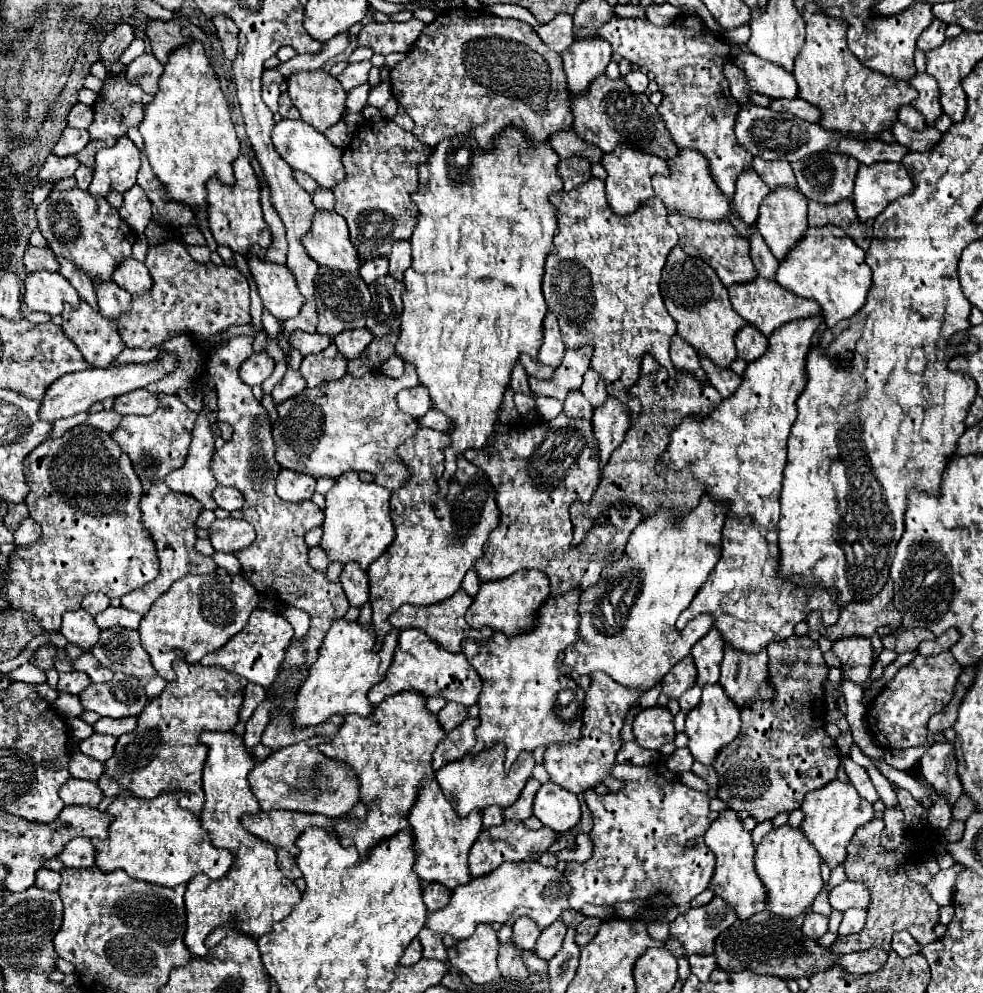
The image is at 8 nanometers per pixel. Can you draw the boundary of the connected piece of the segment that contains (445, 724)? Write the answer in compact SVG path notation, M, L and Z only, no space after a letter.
M449 701L441 711L439 711L439 723L441 723L441 727L445 729L445 731L451 731L451 729L455 729L461 721L465 721L467 719L467 711L469 711L469 707L465 707L465 705L453 705L453 701Z

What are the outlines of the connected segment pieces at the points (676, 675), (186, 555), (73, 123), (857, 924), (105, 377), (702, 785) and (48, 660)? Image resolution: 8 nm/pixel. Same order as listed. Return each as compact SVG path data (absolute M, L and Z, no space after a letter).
M685 657L685 661L679 661L677 665L673 665L673 669L663 677L661 681L663 693L669 699L679 699L681 693L685 693L695 685L695 679L697 679L697 669L693 663L693 657Z
M159 393L157 397L161 405L153 415L123 417L121 425L111 435L113 441L121 447L121 451L129 455L133 469L143 485L143 497L139 507L143 511L143 525L149 529L159 557L159 575L149 585L143 585L141 589L135 589L121 597L121 605L125 609L137 611L141 615L145 615L149 607L155 603L155 599L161 597L183 575L187 573L203 575L203 573L213 573L217 569L217 563L211 557L203 557L195 551L195 541L197 541L195 521L203 509L201 503L185 493L175 493L165 485L167 473L179 469L179 465L185 463L197 413L191 411L185 403L181 403L177 395Z
M77 103L73 105L71 113L69 113L69 127L79 127L79 129L87 129L93 123L93 109Z
M847 909L843 915L843 923L839 927L839 935L859 933L865 927L865 919L867 919L865 909Z
M167 353L147 365L119 365L119 367L107 367L107 369L85 369L79 373L69 373L65 377L59 377L53 385L49 385L49 389L45 391L45 397L41 401L39 417L41 417L41 421L53 423L57 419L73 417L77 413L87 413L89 405L103 401L107 397L119 397L133 389L147 387L149 383L159 381L173 369L177 369L177 359L175 359L175 355Z
M686 771L685 773L682 773L680 775L680 780L687 787L698 790L698 791L708 792L710 789L706 781L697 777L691 771Z
M43 645L43 647L41 647L41 649L37 649L37 653L35 653L37 667L39 667L39 669L43 669L43 671L47 671L49 667L53 667L55 657L57 657L55 647L53 647L53 645Z

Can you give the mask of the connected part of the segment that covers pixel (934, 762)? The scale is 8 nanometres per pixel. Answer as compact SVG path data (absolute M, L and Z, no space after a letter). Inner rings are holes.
M933 743L919 761L919 769L935 791L945 791L951 805L957 803L963 793L957 777L957 759L953 743Z

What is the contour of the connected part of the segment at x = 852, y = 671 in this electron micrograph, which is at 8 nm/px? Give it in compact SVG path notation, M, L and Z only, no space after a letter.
M849 637L849 641L833 643L835 655L841 659L843 677L863 685L873 667L873 645L867 637Z

